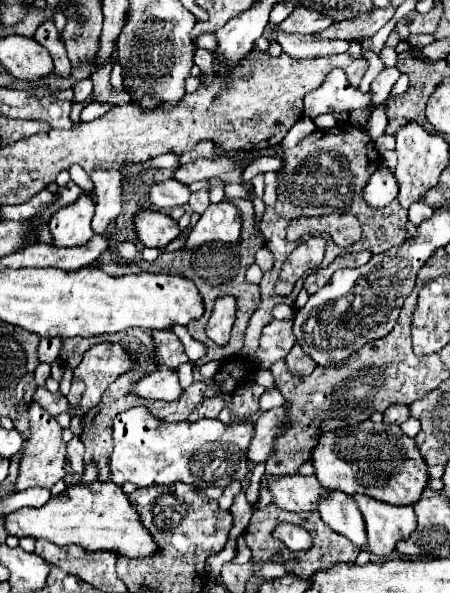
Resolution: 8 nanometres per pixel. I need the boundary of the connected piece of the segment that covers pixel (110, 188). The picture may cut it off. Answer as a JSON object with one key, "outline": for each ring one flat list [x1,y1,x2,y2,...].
{"outline":[[95,170,89,176,95,184,95,194,97,194,97,206,91,228,95,234,103,234,109,228,109,224,121,214,123,176,119,172,109,172,109,170]]}

